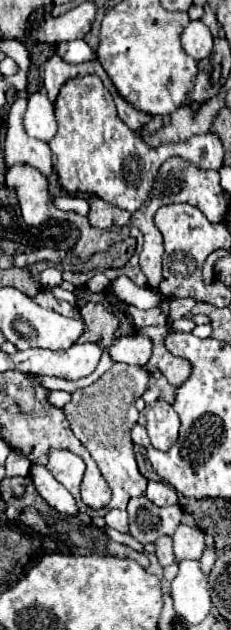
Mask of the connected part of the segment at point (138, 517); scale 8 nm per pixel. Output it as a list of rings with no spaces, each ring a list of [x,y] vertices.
[[[145,495],[135,497],[127,505],[129,533],[139,543],[155,543],[163,535],[173,535],[181,521],[181,507],[157,507]]]

